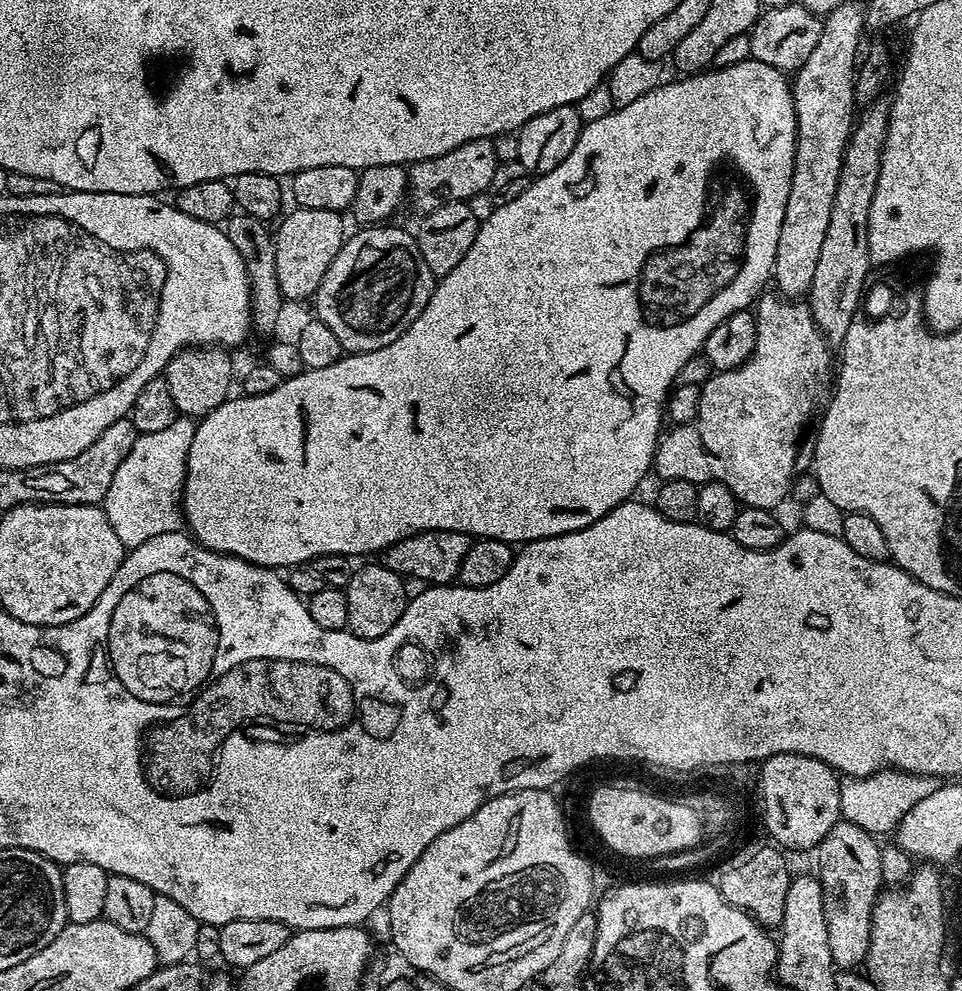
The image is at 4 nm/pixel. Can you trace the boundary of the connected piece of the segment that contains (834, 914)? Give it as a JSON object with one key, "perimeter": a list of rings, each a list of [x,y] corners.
{"perimeter":[[[841,818],[822,838],[818,849],[826,934],[830,938],[830,958],[837,969],[856,970],[867,961],[870,946],[871,916],[884,884],[881,845],[877,837],[862,826]]]}

